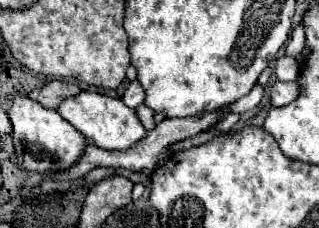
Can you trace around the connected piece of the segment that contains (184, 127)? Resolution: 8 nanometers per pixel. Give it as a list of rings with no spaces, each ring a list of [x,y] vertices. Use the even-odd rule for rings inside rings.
[[[208,112],[208,114],[198,114],[198,116],[188,116],[188,118],[164,118],[154,130],[150,130],[140,142],[136,142],[132,148],[128,150],[102,150],[98,148],[96,144],[88,144],[82,158],[76,162],[76,166],[72,166],[70,170],[64,170],[64,172],[58,172],[56,178],[60,180],[78,180],[82,176],[86,176],[92,168],[96,166],[112,166],[112,168],[128,168],[128,170],[156,170],[164,164],[166,160],[166,148],[178,140],[184,140],[184,138],[190,138],[190,136],[196,136],[204,130],[208,130],[214,122],[218,122],[218,112]]]

